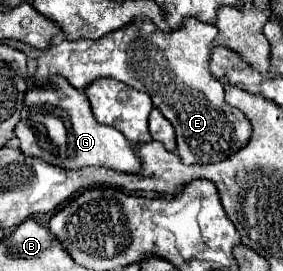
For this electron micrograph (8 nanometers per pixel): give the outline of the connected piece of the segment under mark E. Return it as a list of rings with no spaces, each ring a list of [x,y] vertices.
[[[148,19],[134,21],[100,39],[64,39],[50,45],[36,59],[36,71],[26,79],[26,85],[50,85],[56,75],[64,77],[76,89],[86,89],[92,81],[102,77],[122,81],[136,91],[148,93],[152,103],[174,125],[182,163],[216,163],[240,151],[252,137],[250,121],[224,101],[224,83],[210,71],[210,57],[216,39],[216,25],[200,23],[198,19],[188,19],[172,33],[154,31],[154,23]]]

